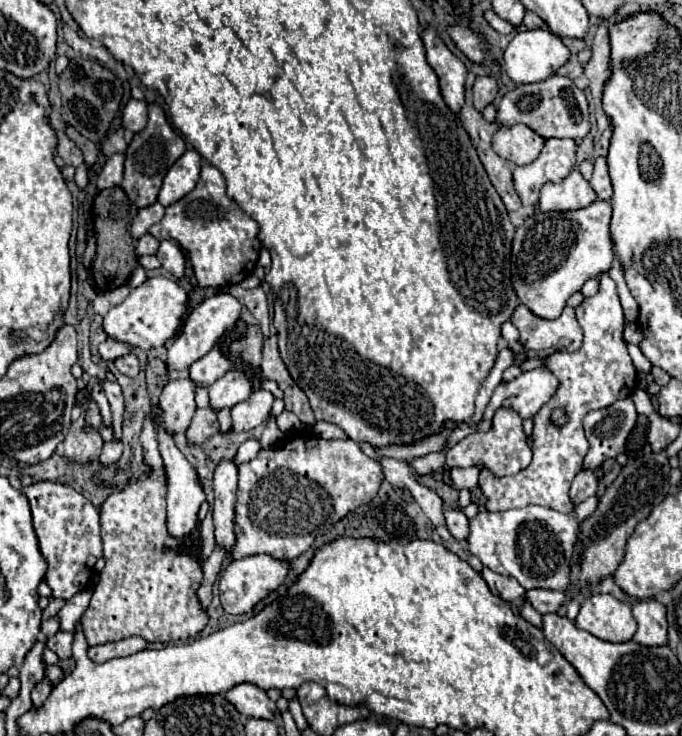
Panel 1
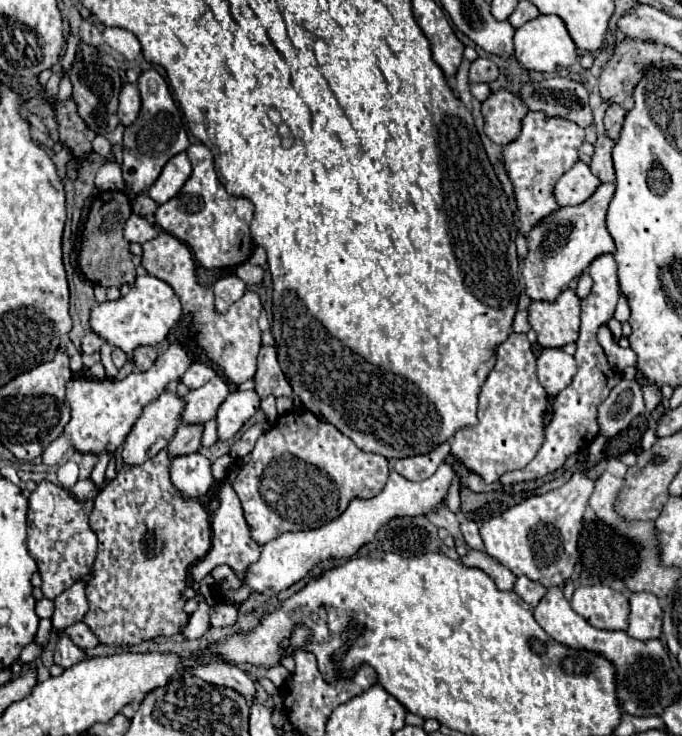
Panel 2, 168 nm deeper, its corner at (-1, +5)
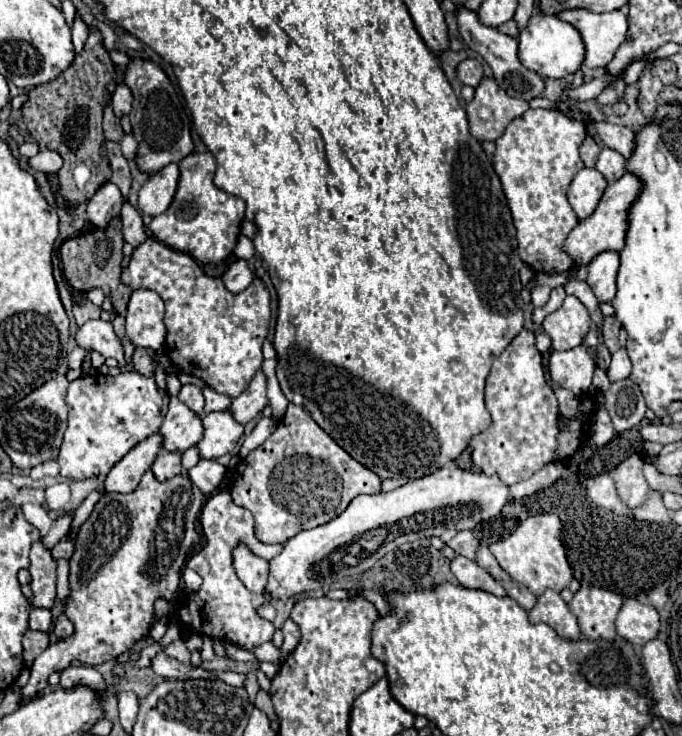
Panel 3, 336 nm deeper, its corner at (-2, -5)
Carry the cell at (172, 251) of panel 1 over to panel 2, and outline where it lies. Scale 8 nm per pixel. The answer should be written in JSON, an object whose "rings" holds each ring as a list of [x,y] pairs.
{"rings":[[[161,231],[155,239],[143,243],[143,257],[141,265],[145,271],[167,285],[175,291],[175,295],[181,301],[183,313],[191,315],[191,327],[195,329],[195,343],[207,353],[207,357],[219,365],[225,373],[225,377],[239,385],[247,379],[253,379],[255,369],[257,369],[257,353],[261,349],[261,329],[257,327],[257,319],[261,313],[261,299],[255,291],[245,291],[245,295],[235,301],[225,315],[215,309],[215,295],[211,287],[205,287],[197,281],[195,275],[195,261],[189,251],[189,247],[179,241],[177,237]]]}

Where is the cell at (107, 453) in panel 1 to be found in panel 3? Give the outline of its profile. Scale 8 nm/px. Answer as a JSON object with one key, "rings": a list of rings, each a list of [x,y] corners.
{"rings":[[[68,511],[68,513],[64,513],[64,515],[60,515],[60,517],[56,517],[54,519],[54,525],[52,525],[52,529],[46,533],[46,537],[44,537],[44,545],[50,549],[50,547],[54,547],[68,531],[70,531],[70,523],[72,523],[72,517],[74,517],[74,511]]]}

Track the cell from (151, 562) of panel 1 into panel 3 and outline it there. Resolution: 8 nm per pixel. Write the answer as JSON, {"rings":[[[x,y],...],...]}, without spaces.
{"rings":[[[146,471],[140,485],[124,495],[124,493],[104,493],[100,501],[94,505],[94,511],[80,527],[76,539],[76,551],[70,559],[70,601],[64,605],[64,615],[74,623],[74,635],[52,643],[40,657],[34,659],[30,669],[30,679],[24,687],[12,685],[24,701],[34,699],[48,685],[48,677],[54,671],[66,669],[74,659],[84,665],[100,665],[128,653],[140,639],[150,635],[150,629],[156,621],[154,603],[156,599],[172,601],[180,587],[182,565],[194,553],[194,549],[202,543],[198,515],[204,505],[204,495],[198,487],[190,483],[186,475],[176,475],[160,483],[152,471]]]}

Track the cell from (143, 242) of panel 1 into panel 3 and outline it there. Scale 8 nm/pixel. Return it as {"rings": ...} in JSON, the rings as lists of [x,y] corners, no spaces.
{"rings":[[[124,201],[122,205],[122,211],[120,211],[120,217],[122,217],[122,233],[124,233],[124,241],[130,243],[132,247],[138,247],[140,243],[144,243],[146,237],[146,231],[144,231],[144,223],[142,223],[142,217],[140,213],[130,205],[130,201]]]}

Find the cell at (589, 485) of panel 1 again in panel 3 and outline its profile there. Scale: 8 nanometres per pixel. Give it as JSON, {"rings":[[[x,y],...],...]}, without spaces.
{"rings":[[[540,513],[524,519],[506,539],[492,543],[490,551],[512,579],[526,585],[534,595],[542,595],[546,589],[562,591],[572,581],[572,569],[562,545],[562,519],[556,513]]]}

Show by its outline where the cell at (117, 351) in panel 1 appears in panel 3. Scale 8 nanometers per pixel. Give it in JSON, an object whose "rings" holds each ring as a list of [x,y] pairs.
{"rings":[[[76,347],[70,355],[66,356],[67,365],[69,369],[78,369],[80,367],[80,363],[84,361],[84,357],[88,355],[88,351],[84,351],[82,347]]]}

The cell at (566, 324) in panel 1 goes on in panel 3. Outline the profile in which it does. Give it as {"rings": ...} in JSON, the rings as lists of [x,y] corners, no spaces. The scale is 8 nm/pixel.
{"rings":[[[568,295],[560,309],[550,313],[542,323],[544,333],[550,337],[550,351],[568,351],[578,347],[590,329],[590,315],[580,299]]]}

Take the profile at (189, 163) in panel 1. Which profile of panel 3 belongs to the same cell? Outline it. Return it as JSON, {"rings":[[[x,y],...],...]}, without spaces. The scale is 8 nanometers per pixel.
{"rings":[[[170,163],[164,169],[160,169],[158,173],[150,175],[148,181],[140,189],[138,209],[152,217],[164,213],[176,195],[178,181],[180,181],[178,163]]]}

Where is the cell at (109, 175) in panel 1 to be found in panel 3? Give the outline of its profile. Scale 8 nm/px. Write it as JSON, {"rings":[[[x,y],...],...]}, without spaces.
{"rings":[[[104,183],[88,201],[88,219],[94,227],[106,227],[108,221],[120,215],[122,193],[114,183]]]}

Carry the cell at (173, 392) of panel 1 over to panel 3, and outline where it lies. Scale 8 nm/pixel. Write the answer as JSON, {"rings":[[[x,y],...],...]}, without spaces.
{"rings":[[[160,433],[150,435],[148,439],[144,439],[144,443],[138,443],[136,447],[132,447],[132,451],[128,451],[128,455],[124,455],[124,459],[120,459],[120,463],[116,463],[116,467],[112,467],[112,471],[106,475],[104,489],[108,493],[134,491],[138,487],[142,475],[156,461],[156,455],[160,453],[160,449],[162,449]]]}

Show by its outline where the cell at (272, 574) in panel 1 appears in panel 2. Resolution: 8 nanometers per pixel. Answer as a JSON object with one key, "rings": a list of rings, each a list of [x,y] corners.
{"rings":[[[441,463],[439,469],[427,477],[425,481],[409,481],[401,477],[399,473],[391,471],[387,485],[383,487],[381,493],[377,493],[371,499],[361,499],[355,497],[349,507],[333,521],[317,527],[317,529],[307,529],[307,531],[285,531],[277,539],[265,543],[261,547],[261,557],[255,565],[249,567],[247,571],[247,581],[231,593],[229,599],[243,603],[249,599],[251,593],[261,593],[261,595],[277,595],[279,591],[291,587],[299,579],[307,577],[315,565],[325,563],[329,559],[349,559],[353,557],[363,545],[371,543],[377,535],[377,531],[387,525],[391,519],[397,517],[419,517],[419,515],[429,515],[439,509],[447,501],[447,491],[451,483],[457,479],[457,473],[451,465]]]}

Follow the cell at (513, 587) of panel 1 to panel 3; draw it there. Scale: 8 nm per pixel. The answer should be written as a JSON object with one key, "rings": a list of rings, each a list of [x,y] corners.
{"rings":[[[456,557],[452,561],[452,573],[456,575],[458,583],[462,587],[470,587],[470,589],[484,589],[496,597],[504,597],[506,591],[504,587],[492,579],[492,575],[488,575],[488,571],[484,571],[482,567],[478,567],[476,561],[466,559],[466,557]]]}

